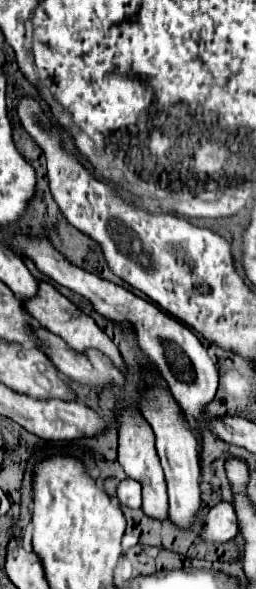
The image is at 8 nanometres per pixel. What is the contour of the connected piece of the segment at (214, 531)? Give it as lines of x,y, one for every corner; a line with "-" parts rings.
219,502
207,512
199,538
209,544
225,544
233,540
237,532
239,532
239,524
233,506
229,502

